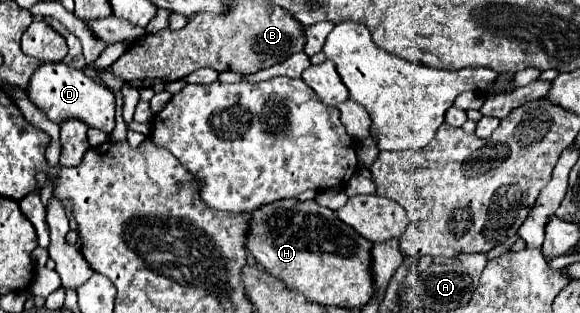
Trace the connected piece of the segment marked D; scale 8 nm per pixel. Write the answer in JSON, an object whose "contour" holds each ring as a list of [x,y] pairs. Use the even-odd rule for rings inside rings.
{"contour":[[[46,63],[36,69],[30,81],[30,99],[54,123],[74,117],[84,121],[88,127],[96,127],[104,133],[110,133],[116,127],[114,93],[106,85],[88,77],[82,69],[70,67],[66,63]]]}

